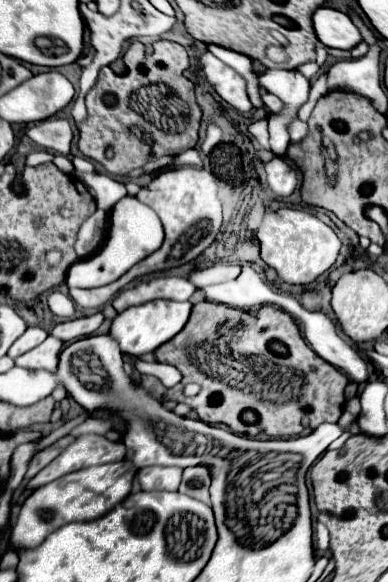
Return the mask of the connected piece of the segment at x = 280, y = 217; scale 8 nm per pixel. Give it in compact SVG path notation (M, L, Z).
M293 207L265 213L265 219L257 229L257 239L261 243L261 259L277 271L279 279L295 285L313 283L335 263L341 247L339 237L329 225L325 225L315 215Z

